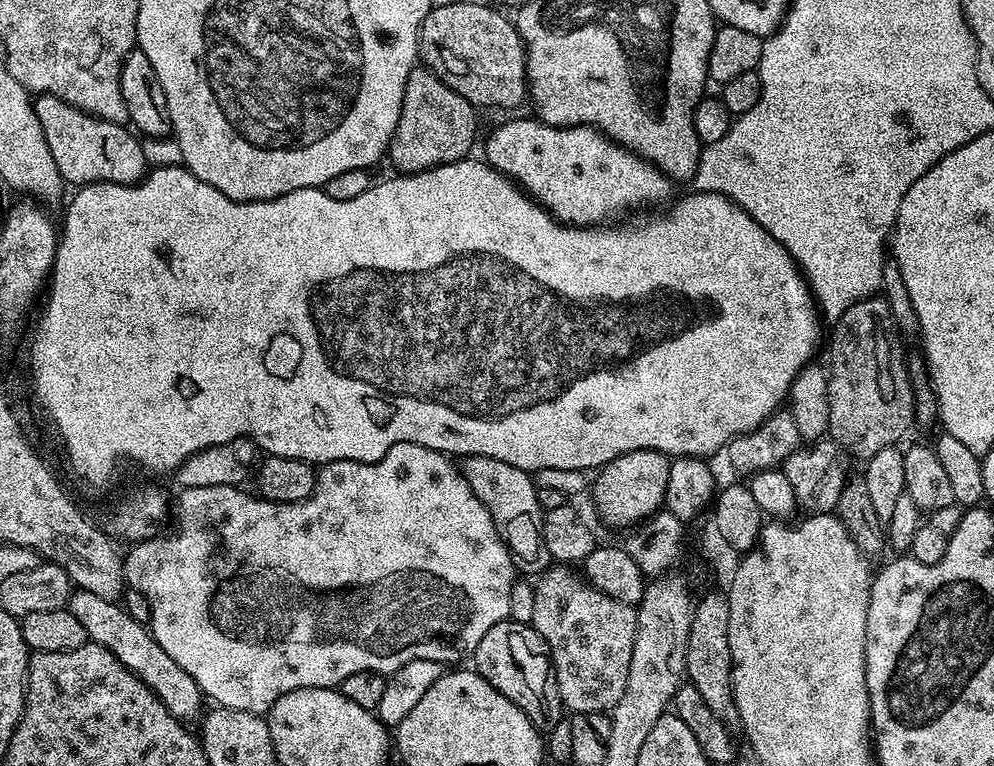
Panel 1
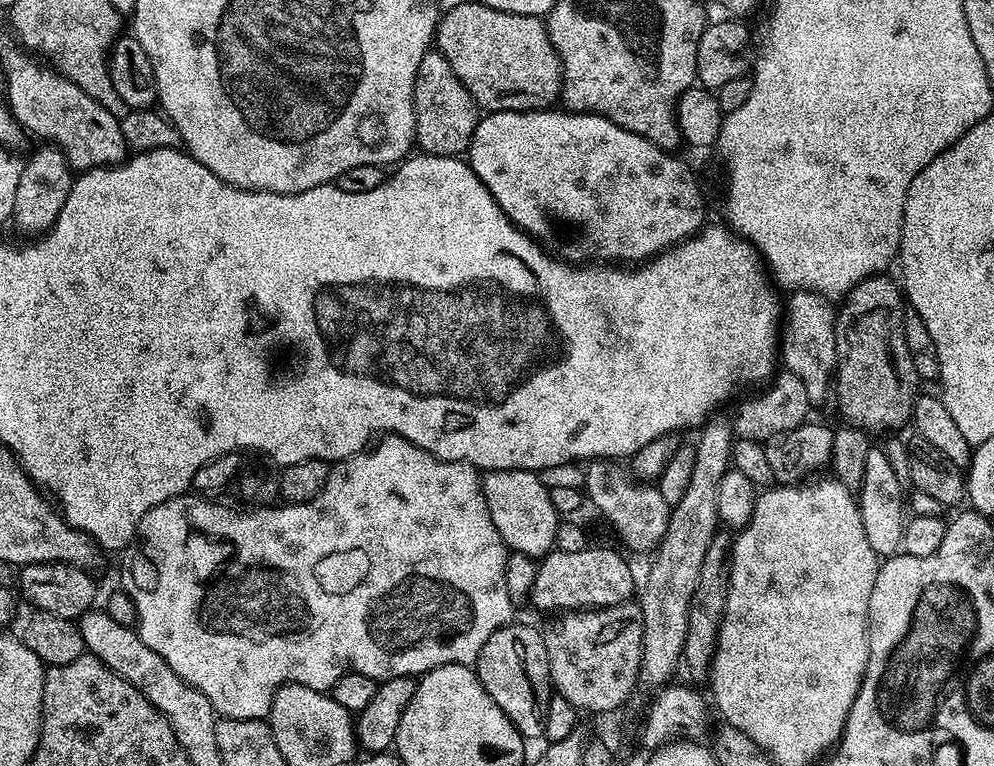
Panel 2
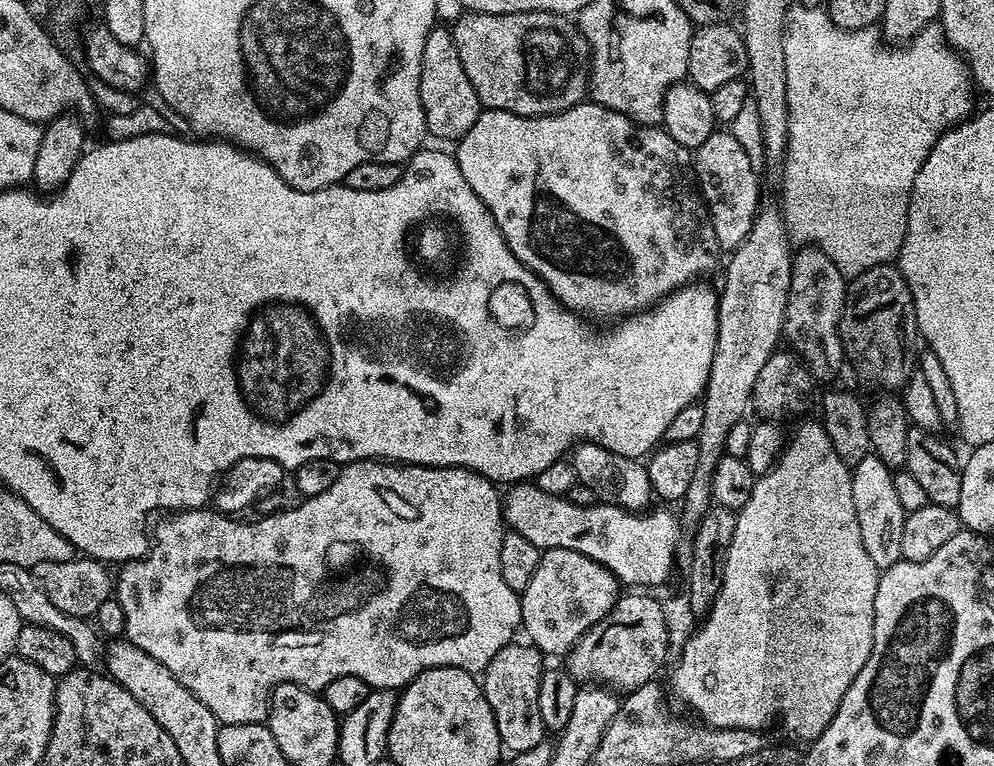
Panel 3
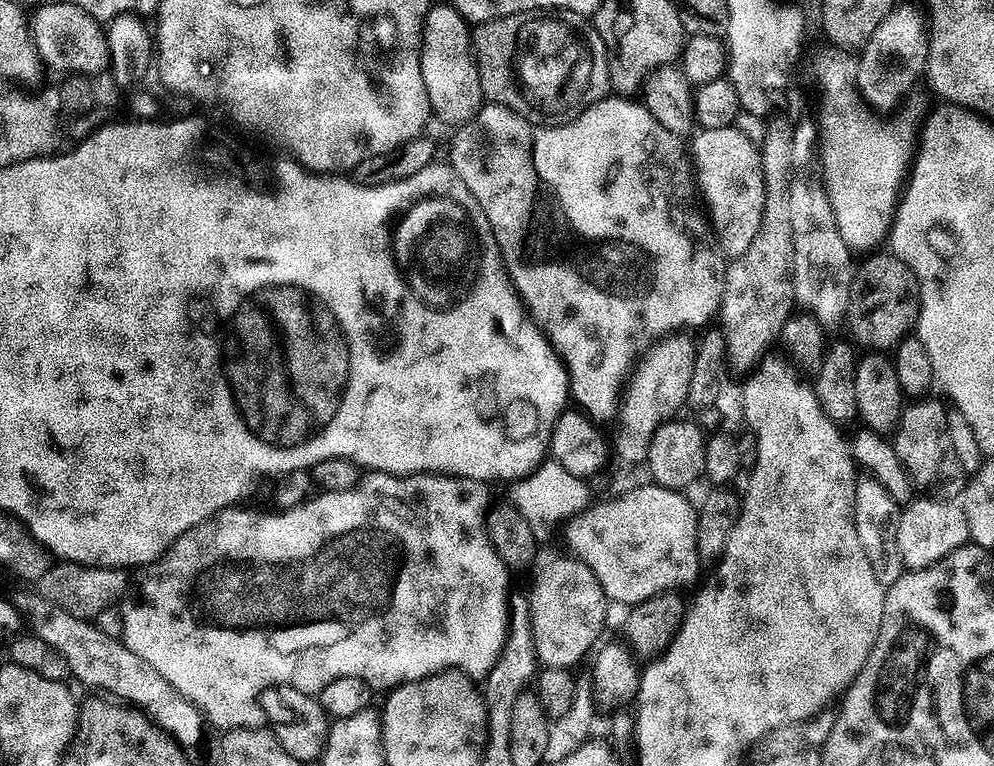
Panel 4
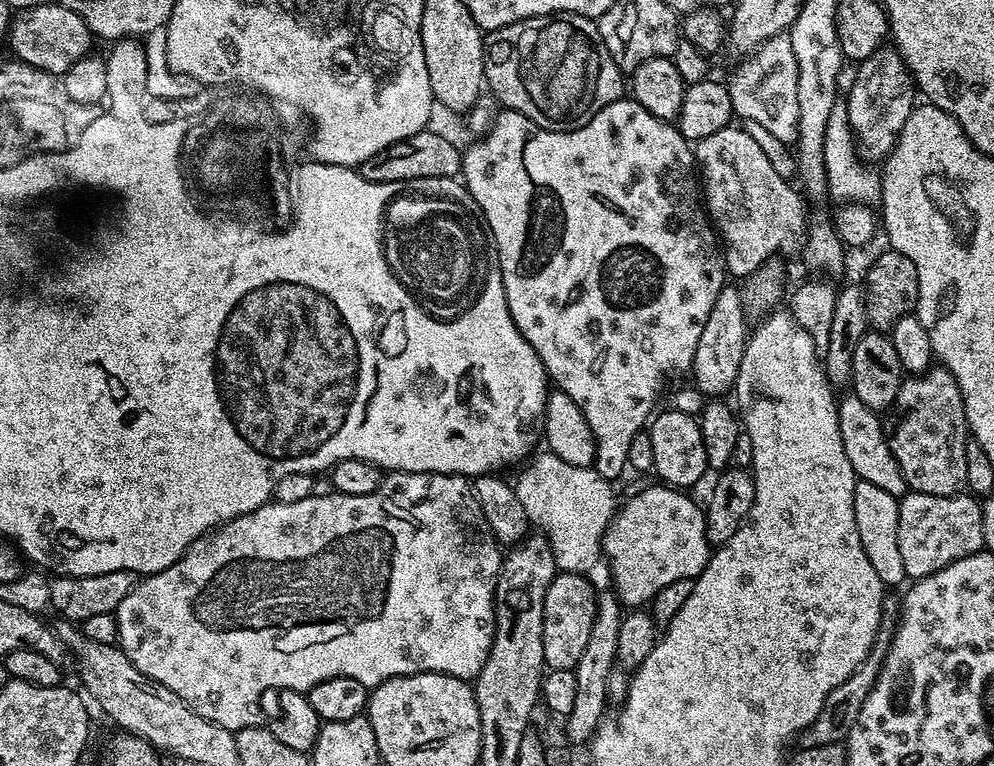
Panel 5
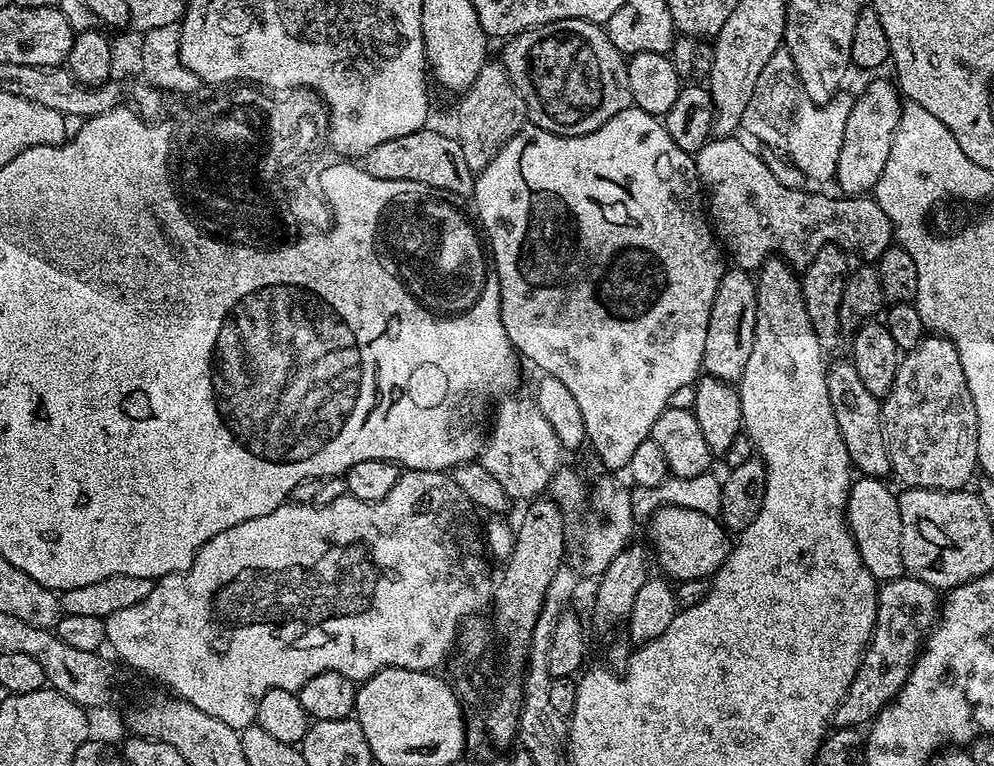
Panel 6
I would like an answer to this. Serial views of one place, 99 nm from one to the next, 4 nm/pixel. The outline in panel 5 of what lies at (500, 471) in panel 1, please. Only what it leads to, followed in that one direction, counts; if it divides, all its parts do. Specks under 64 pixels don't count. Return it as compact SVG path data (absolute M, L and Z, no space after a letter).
M671 486L660 488L644 488L637 496L619 505L616 515L609 524L602 541L602 556L608 560L608 568L612 571L611 587L618 595L621 605L636 610L656 599L656 596L670 582L679 580L695 581L708 565L710 541L708 523L704 520L705 509L691 500L689 493Z

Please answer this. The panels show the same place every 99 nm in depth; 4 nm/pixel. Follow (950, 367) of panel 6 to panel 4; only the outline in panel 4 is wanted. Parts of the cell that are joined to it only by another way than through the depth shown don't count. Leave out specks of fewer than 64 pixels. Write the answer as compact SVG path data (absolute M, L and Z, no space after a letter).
M920 398L905 407L894 433L896 453L913 485L924 491L921 493L932 498L956 498L963 493L966 469L958 462L954 446L950 446L950 434L946 434L948 408L932 399Z

